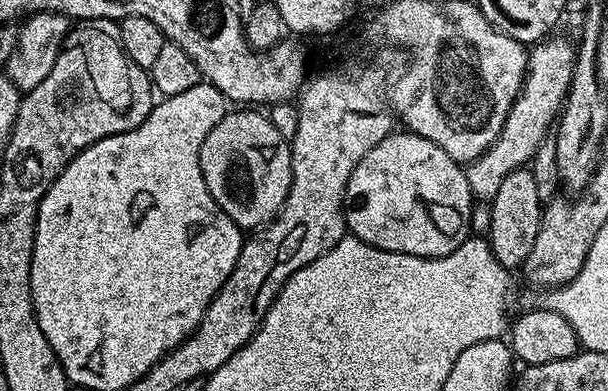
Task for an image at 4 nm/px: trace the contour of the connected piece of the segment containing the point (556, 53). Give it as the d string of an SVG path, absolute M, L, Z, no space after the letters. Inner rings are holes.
M546 37L528 51L521 91L513 101L511 112L507 112L507 120L499 136L475 161L464 167L467 184L478 203L492 202L495 192L499 192L503 184L503 176L530 165L540 142L547 136L549 128L554 125L562 106L565 105L573 75L575 46L572 41L557 37Z

